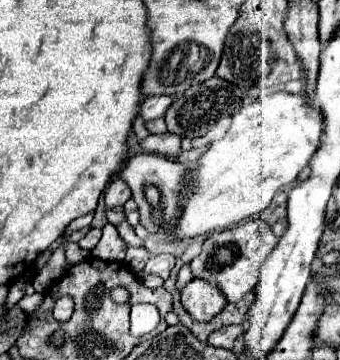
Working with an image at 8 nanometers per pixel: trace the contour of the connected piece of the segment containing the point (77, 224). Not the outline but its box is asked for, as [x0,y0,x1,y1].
[64,214,93,239]

